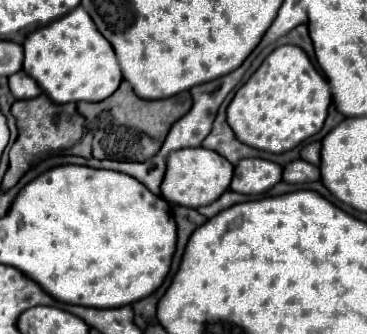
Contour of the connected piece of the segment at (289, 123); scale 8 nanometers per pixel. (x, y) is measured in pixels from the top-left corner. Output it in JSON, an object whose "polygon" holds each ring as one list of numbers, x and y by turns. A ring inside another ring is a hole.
{"polygon":[[280,46,236,92,228,106,228,124,240,142,280,154,296,148,322,128,330,102,330,86,312,66,308,54,298,46]]}

